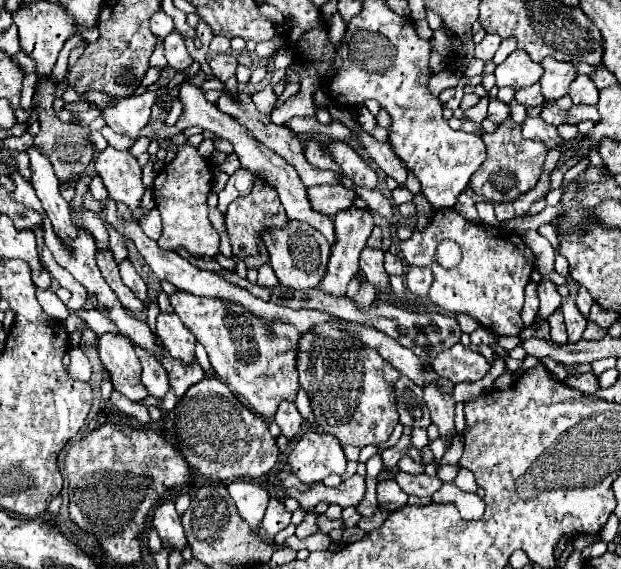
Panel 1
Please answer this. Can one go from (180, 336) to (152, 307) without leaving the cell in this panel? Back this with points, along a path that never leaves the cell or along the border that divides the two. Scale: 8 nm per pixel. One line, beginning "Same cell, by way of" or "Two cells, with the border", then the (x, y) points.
Two cells, with the border (161, 313), (156, 320), (156, 332), (158, 336), (161, 338), (162, 342), (164, 343), (163, 347)

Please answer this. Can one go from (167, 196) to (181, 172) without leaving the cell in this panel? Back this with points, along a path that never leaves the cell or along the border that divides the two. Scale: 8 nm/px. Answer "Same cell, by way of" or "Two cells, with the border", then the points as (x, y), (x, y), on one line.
Same cell, by way of (173, 183)

